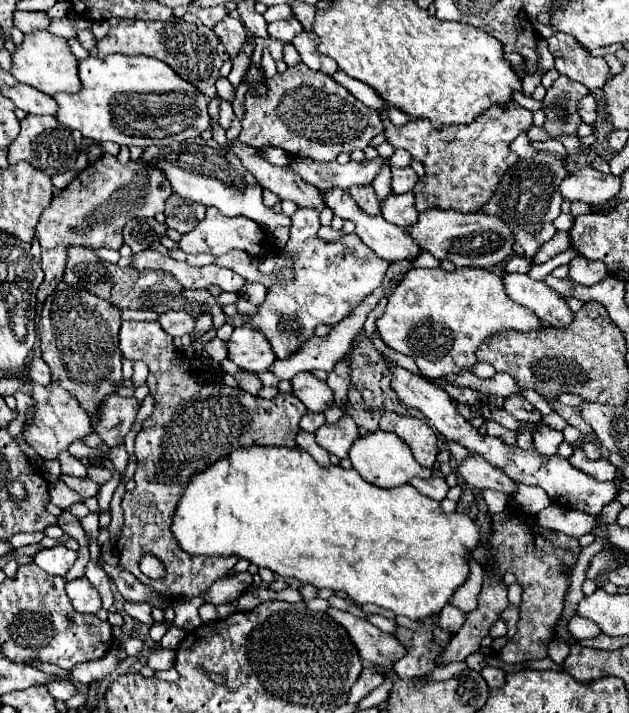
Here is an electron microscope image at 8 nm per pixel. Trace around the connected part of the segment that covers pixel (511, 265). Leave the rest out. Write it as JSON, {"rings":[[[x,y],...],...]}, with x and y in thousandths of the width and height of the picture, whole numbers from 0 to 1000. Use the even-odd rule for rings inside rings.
{"rings":[[[814,360],[811,366],[804,366],[804,380],[808,383],[836,383],[843,374],[843,366],[833,360]]]}

